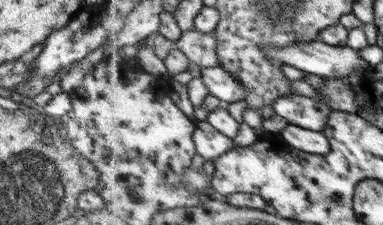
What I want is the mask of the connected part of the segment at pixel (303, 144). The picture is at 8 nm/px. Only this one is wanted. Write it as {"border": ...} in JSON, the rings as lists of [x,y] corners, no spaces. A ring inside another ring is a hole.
{"border":[[[289,124],[282,131],[281,137],[289,146],[296,147],[304,152],[325,155],[331,151],[331,142],[329,142],[327,134],[322,131],[313,131],[299,125]]]}

